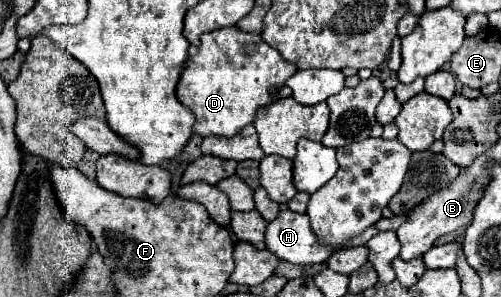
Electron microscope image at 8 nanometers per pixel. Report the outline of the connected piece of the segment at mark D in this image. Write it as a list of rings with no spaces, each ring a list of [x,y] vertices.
[[[237,26],[201,34],[201,46],[195,56],[189,56],[177,84],[177,98],[193,110],[197,122],[195,132],[201,136],[227,136],[253,122],[255,110],[291,96],[285,84],[297,72],[297,66],[285,60],[271,48],[261,34],[243,32]]]

